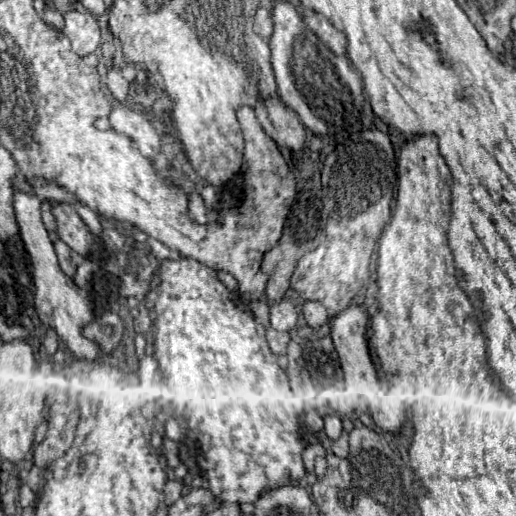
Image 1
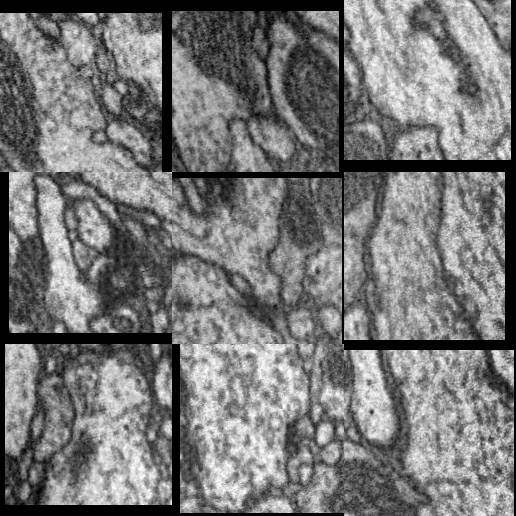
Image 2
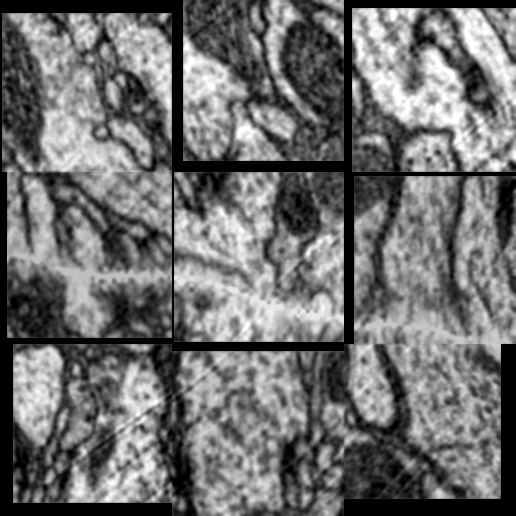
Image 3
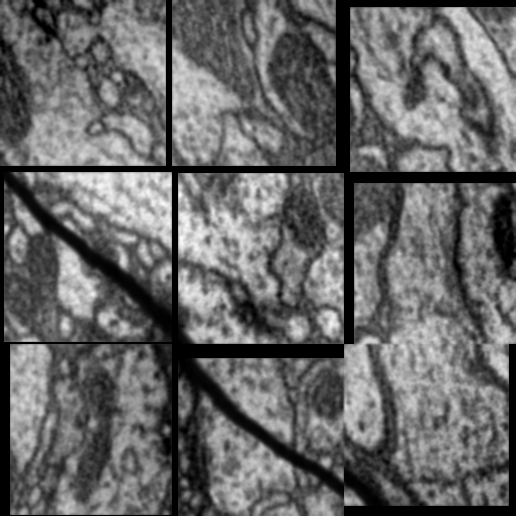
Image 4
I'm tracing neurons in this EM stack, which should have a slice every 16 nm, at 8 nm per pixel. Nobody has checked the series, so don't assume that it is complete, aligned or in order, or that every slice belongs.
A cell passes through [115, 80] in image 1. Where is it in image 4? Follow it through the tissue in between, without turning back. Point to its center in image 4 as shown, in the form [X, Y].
[108, 92]

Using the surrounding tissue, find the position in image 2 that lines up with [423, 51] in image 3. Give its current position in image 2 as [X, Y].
[416, 40]

